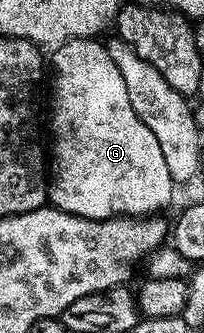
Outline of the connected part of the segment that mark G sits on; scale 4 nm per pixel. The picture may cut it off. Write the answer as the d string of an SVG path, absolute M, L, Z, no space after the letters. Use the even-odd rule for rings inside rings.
M100 39L69 40L65 44L56 45L53 56L53 136L57 141L51 144L51 175L47 180L47 200L50 205L63 210L72 216L79 218L91 218L92 220L106 220L112 216L152 216L160 213L173 200L175 183L169 170L167 159L163 158L162 147L151 130L139 120L127 98L127 87L122 74L119 74L119 66L111 60L106 45Z

